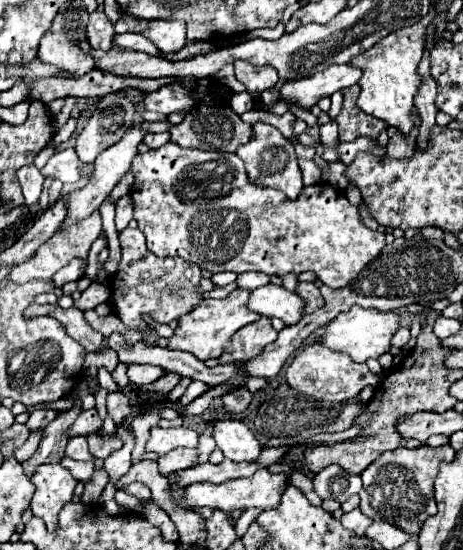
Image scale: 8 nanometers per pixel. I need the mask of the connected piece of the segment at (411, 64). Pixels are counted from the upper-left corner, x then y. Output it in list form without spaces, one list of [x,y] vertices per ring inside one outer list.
[[[425,16],[421,22],[417,22],[413,26],[395,30],[389,36],[381,38],[373,48],[369,48],[349,60],[351,66],[361,68],[361,72],[363,72],[359,78],[359,86],[361,86],[361,94],[357,98],[359,110],[387,122],[389,126],[395,126],[403,134],[411,132],[411,126],[413,126],[409,114],[415,108],[413,98],[421,84],[421,80],[417,76],[417,66],[423,56],[425,28],[429,22],[431,22],[431,18]]]

